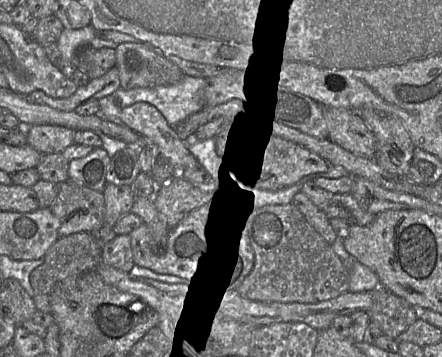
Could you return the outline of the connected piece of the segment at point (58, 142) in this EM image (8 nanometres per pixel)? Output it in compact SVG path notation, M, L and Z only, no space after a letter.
M34 125L25 127L27 144L41 154L62 153L74 143L76 131L60 125Z

